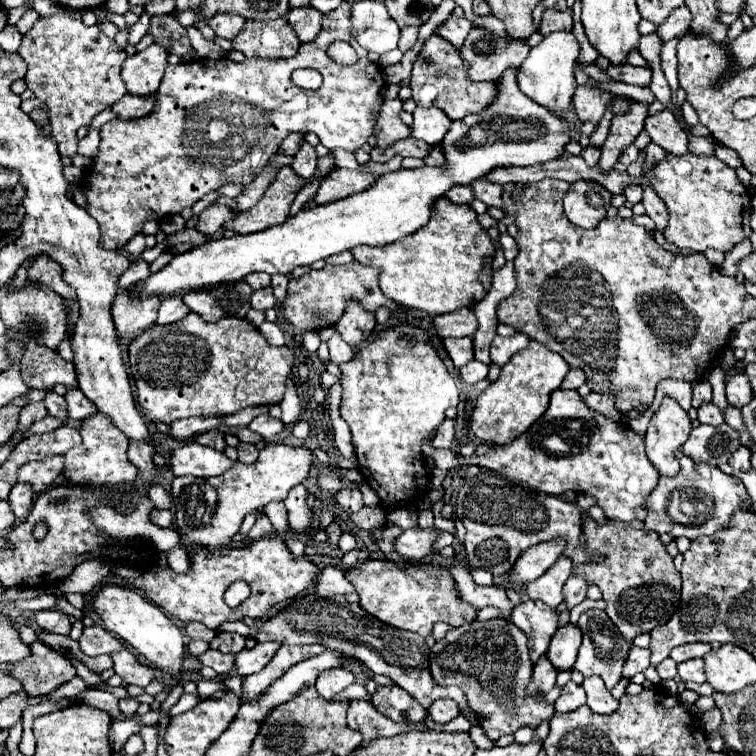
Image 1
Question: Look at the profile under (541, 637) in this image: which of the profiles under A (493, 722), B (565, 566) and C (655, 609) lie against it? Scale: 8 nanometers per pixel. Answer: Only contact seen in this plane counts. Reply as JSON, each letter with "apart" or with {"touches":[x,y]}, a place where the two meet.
{"A":{"touches":[525,638]},"B":{"touches":[543,602]},"C":"apart"}

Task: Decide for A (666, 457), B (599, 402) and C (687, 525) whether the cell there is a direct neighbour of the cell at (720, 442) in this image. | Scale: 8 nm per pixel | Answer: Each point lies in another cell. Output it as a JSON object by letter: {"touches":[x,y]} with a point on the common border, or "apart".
{"A":{"touches":[686,440]},"B":"apart","C":{"touches":[696,461]}}

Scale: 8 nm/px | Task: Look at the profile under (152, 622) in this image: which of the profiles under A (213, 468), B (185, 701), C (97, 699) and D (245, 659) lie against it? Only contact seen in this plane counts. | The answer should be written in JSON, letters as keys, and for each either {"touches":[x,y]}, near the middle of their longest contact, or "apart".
{"A":"apart","B":"apart","C":"apart","D":"apart"}

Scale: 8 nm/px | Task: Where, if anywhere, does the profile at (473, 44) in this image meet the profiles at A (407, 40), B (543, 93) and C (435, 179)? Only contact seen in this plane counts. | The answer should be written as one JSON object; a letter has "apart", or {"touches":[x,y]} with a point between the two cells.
{"A":"apart","B":{"touches":[525,59]},"C":{"touches":[503,71]}}

